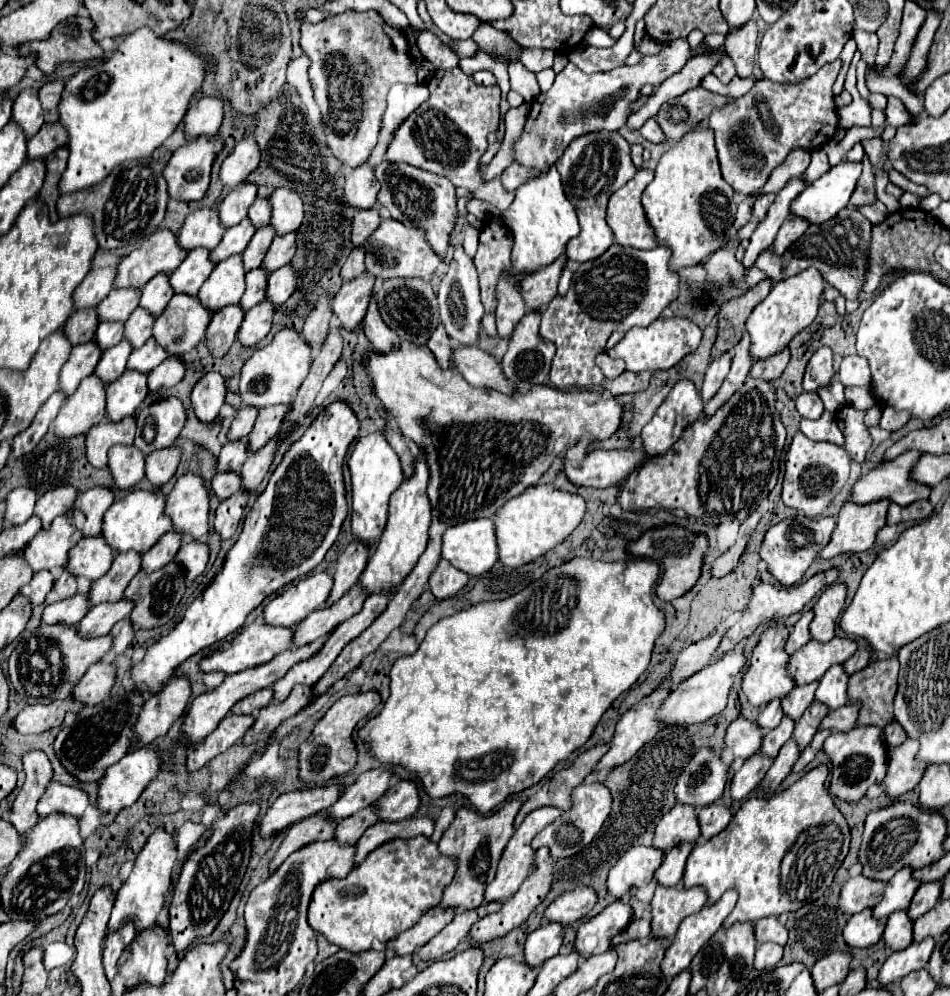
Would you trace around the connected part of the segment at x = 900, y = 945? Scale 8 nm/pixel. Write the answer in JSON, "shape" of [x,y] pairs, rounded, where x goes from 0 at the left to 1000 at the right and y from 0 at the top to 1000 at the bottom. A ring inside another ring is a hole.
{"shape":[[[942,916],[936,920],[929,946],[938,956],[948,956],[961,946],[961,926],[955,922],[955,916]]]}

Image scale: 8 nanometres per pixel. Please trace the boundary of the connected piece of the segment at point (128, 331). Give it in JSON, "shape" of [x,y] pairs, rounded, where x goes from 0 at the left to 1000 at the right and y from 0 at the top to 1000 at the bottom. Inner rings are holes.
{"shape":[[[144,309],[136,317],[136,321],[132,323],[132,337],[129,339],[136,345],[140,345],[140,351],[148,349],[159,339],[159,327],[161,327],[161,323],[163,323],[163,319],[157,313],[153,313],[151,309]]]}

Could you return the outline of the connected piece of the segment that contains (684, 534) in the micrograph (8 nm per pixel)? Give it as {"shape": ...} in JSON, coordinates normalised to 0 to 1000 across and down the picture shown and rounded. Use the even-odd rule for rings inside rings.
{"shape":[[[700,526],[694,530],[681,532],[671,544],[664,544],[662,554],[666,558],[685,560],[696,566],[698,580],[696,580],[696,586],[692,588],[692,598],[706,604],[706,602],[723,596],[734,586],[734,582],[738,578],[740,562],[746,554],[746,542],[738,534],[727,534],[715,526]]]}

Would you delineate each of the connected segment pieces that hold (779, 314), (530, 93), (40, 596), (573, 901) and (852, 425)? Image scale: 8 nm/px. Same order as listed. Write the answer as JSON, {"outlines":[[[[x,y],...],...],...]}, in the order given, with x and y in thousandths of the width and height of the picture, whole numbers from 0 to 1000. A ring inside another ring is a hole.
{"outlines":[[[[849,269],[835,279],[816,283],[807,299],[795,307],[784,325],[786,333],[791,335],[791,357],[795,357],[795,361],[812,357],[814,353],[826,349],[839,333],[849,329],[860,317],[868,289],[871,283],[860,269]]],[[[540,62],[536,66],[536,80],[538,80],[538,88],[548,92],[553,100],[563,100],[569,92],[563,74],[557,72],[548,62]]],[[[39,574],[39,576],[35,576],[35,582],[33,582],[26,590],[20,592],[20,596],[28,598],[35,608],[41,608],[41,606],[47,604],[49,596],[54,594],[56,582],[58,582],[58,580],[56,580],[54,574]]],[[[607,892],[603,896],[597,896],[588,900],[582,908],[576,910],[574,914],[574,924],[576,926],[586,926],[591,930],[601,930],[609,926],[618,916],[626,910],[628,898],[620,892]]],[[[892,410],[892,418],[887,422],[887,436],[889,436],[889,450],[894,452],[898,464],[906,466],[919,444],[908,424],[908,414],[900,410]]]]}

